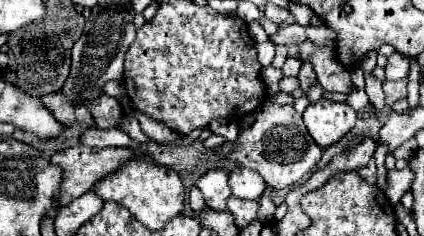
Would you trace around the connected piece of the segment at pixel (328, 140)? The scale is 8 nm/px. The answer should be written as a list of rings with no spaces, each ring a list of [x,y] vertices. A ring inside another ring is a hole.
[[[319,100],[307,106],[307,110],[303,112],[303,120],[311,138],[321,148],[327,148],[339,142],[355,126],[357,112],[345,102]]]

